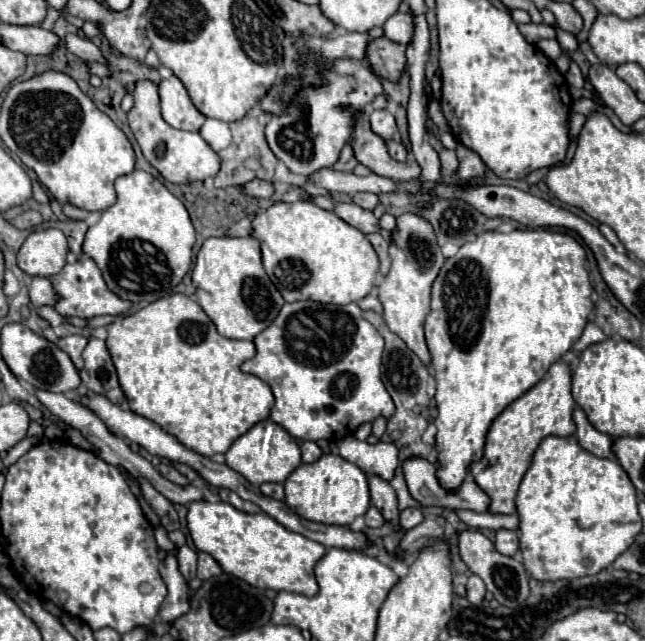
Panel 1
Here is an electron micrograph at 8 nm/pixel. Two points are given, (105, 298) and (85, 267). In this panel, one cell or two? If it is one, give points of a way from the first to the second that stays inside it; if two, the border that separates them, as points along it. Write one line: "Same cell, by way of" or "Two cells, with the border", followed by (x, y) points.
Same cell, by way of (97, 279)

